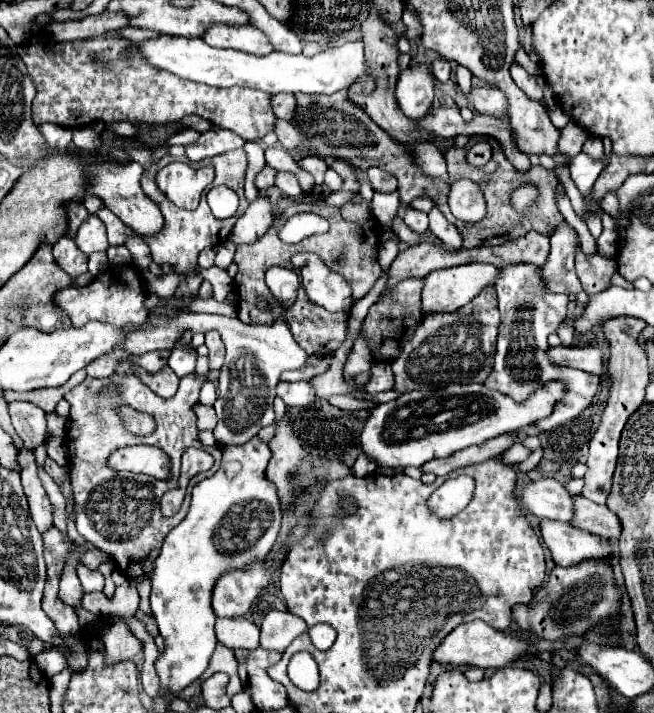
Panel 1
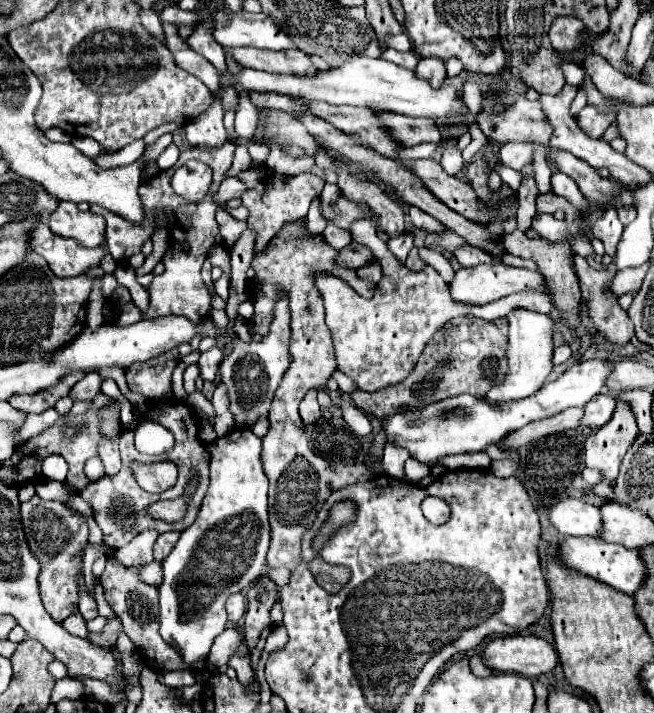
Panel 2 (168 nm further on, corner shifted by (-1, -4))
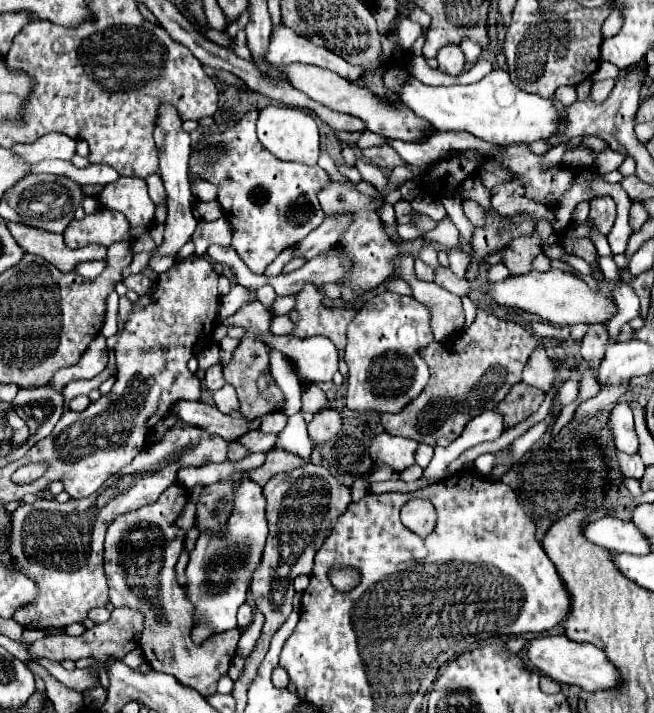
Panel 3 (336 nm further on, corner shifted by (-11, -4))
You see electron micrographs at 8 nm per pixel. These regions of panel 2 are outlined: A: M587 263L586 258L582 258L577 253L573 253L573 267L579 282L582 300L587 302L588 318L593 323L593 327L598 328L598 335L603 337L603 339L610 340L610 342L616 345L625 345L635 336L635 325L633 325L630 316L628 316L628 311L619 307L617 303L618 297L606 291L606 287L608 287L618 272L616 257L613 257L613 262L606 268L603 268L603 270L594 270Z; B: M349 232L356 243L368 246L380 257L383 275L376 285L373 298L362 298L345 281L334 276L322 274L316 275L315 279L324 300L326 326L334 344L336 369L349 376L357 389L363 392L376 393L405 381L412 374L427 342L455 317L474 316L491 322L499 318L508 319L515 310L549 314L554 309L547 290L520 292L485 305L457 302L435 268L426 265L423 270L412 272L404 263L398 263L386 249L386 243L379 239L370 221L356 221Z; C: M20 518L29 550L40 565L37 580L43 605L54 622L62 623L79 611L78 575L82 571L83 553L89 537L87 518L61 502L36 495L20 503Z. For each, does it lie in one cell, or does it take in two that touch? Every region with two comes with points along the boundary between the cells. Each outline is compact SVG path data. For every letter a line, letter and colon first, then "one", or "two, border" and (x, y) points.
A: one
B: one
C: one

